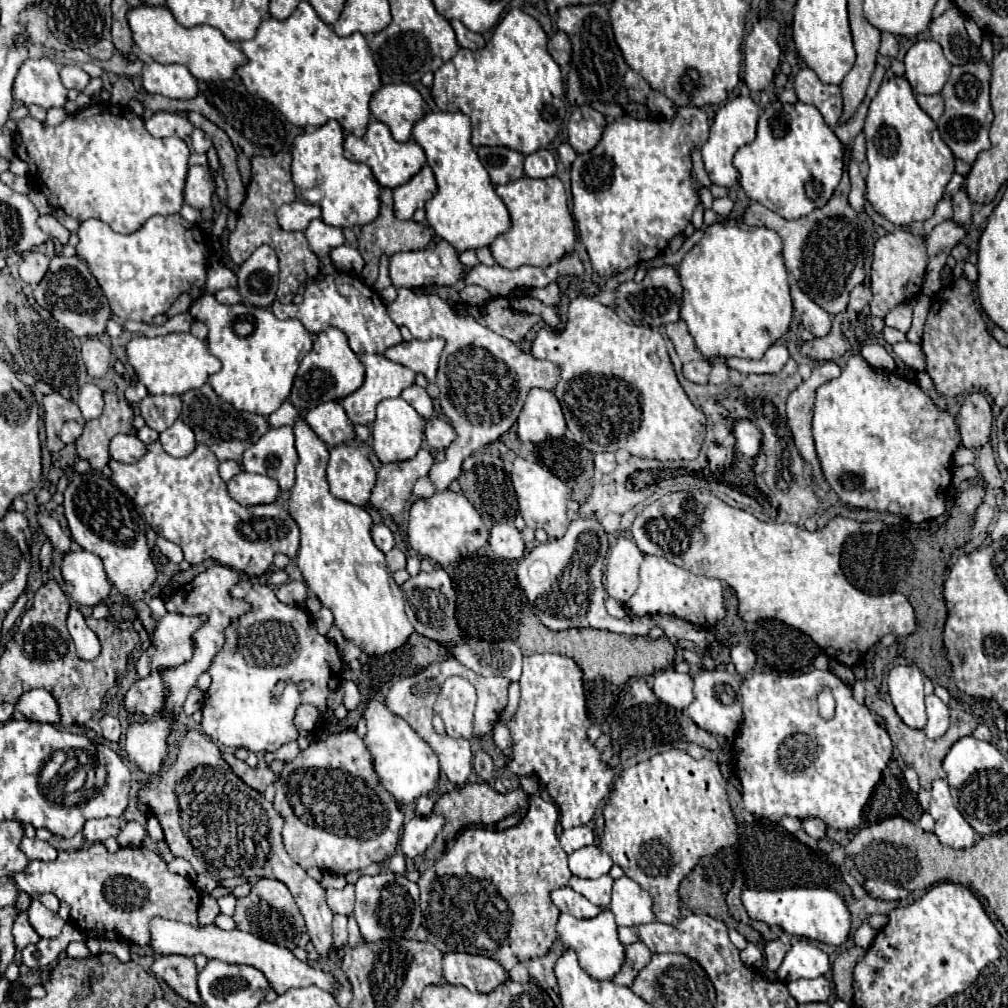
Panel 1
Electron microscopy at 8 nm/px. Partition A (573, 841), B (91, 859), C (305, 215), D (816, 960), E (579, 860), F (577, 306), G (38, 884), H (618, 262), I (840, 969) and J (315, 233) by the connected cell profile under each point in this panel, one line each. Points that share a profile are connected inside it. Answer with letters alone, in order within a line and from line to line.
A
B G
C
D
E
F
H
I
J

